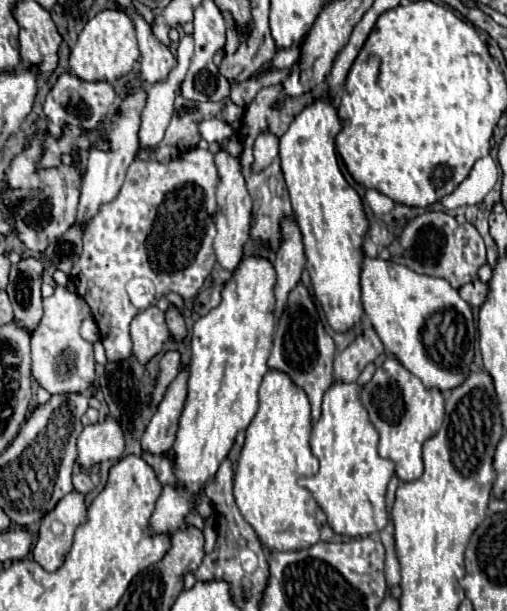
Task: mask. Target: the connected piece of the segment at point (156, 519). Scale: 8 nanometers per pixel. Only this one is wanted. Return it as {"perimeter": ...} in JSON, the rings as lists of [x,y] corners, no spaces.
{"perimeter":[[[244,256],[222,288],[222,302],[194,322],[188,398],[174,442],[174,474],[178,488],[164,486],[150,520],[156,534],[186,528],[184,516],[196,508],[196,496],[228,456],[238,430],[244,430],[258,410],[258,388],[268,370],[272,348],[276,270],[264,256]]]}

